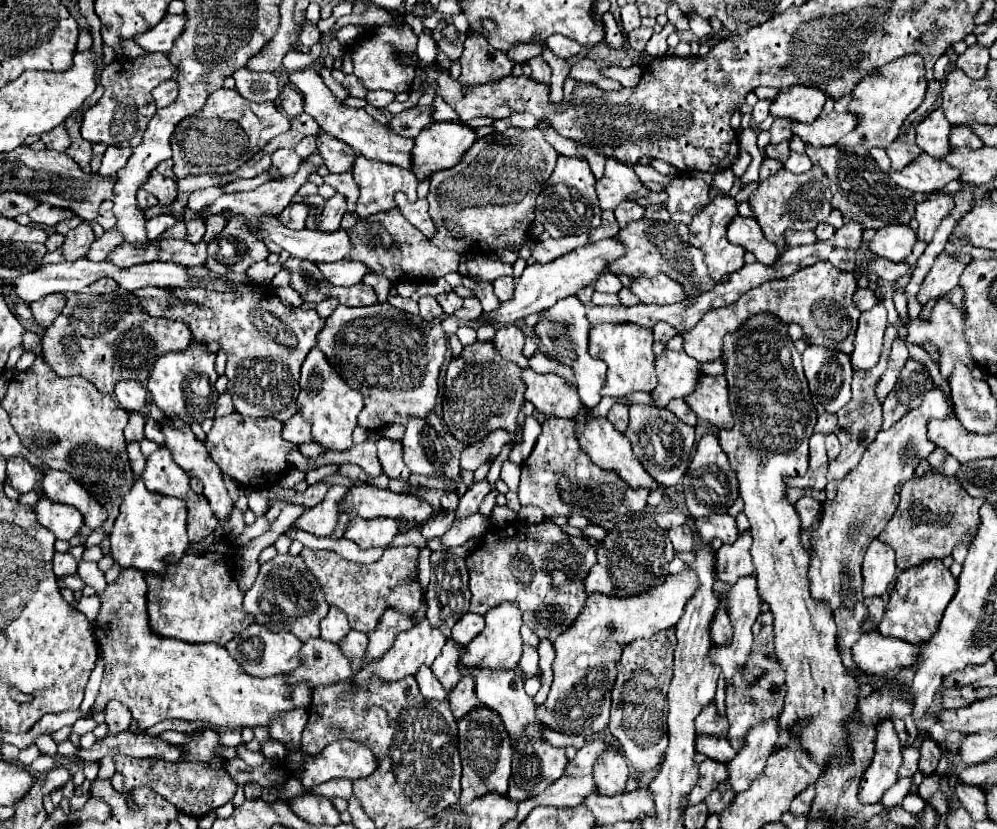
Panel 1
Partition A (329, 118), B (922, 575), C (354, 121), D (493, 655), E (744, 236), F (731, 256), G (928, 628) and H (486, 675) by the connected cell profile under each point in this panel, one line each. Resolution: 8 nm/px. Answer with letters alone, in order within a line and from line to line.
A C
B G
D
E
F
H

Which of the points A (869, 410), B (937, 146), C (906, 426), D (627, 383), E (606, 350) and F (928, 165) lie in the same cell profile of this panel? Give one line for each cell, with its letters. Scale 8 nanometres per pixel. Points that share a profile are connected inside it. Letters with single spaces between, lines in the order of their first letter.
A
B
C
D E
F

